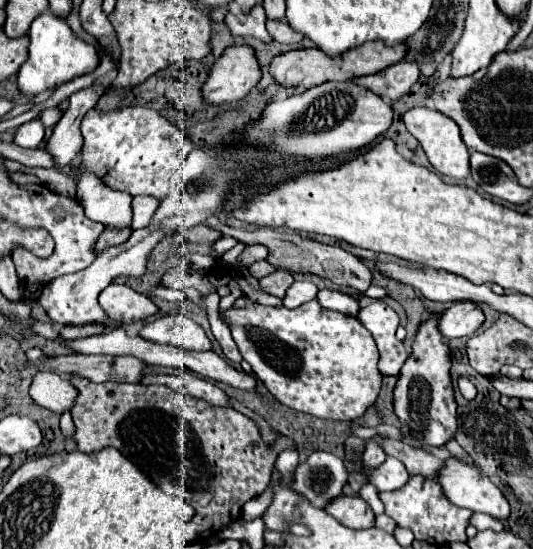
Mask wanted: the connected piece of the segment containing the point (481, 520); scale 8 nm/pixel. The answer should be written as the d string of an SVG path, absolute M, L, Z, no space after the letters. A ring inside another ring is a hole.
M473 514L473 516L469 518L469 524L475 526L479 532L481 532L481 530L493 530L493 532L499 532L499 530L505 528L503 522L497 522L495 518L485 516L485 514Z

